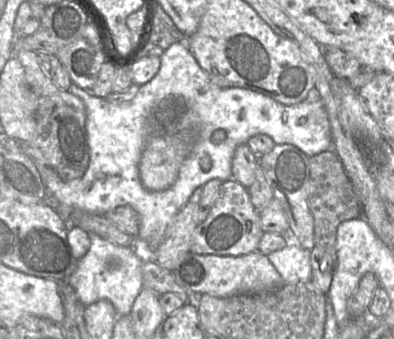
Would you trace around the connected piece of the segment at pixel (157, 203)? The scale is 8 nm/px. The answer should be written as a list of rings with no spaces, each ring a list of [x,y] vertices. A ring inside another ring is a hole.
[[[175,42],[164,50],[160,58],[157,74],[146,84],[139,87],[136,96],[127,102],[111,103],[104,98],[94,96],[90,91],[71,84],[68,92],[79,98],[86,111],[85,129],[90,148],[90,163],[86,172],[72,181],[82,181],[84,187],[94,188],[94,200],[102,205],[106,213],[117,206],[132,207],[139,215],[139,239],[148,243],[154,250],[154,261],[157,247],[163,240],[174,216],[186,204],[192,193],[209,180],[222,182],[232,179],[232,159],[237,146],[246,144],[254,135],[269,136],[276,145],[290,144],[307,156],[312,157],[332,148],[331,127],[327,111],[314,88],[307,99],[301,103],[285,106],[269,96],[238,87],[220,88],[210,80],[208,74],[199,66],[185,42]],[[216,130],[223,130],[226,138],[214,142],[212,135]],[[176,135],[190,146],[190,153],[183,161],[176,181],[162,191],[149,191],[144,188],[139,175],[139,162],[149,139],[153,137]],[[208,155],[211,158],[209,170],[203,170],[200,160]]]

